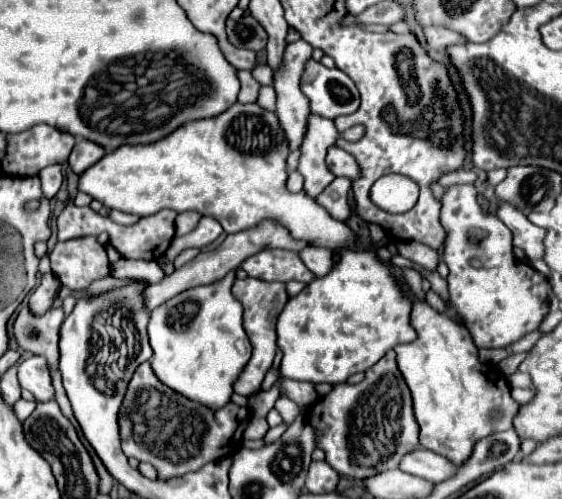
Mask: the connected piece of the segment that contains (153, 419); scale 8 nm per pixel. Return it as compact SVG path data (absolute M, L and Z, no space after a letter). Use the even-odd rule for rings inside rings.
M143 362L131 378L119 410L121 448L127 458L153 464L159 470L159 478L167 480L195 472L207 462L235 454L247 422L249 410L245 412L241 406L229 402L215 412L197 402L191 402L161 384L153 374L151 364ZM145 412L155 412L155 416ZM235 438L238 438L238 446L234 442Z

